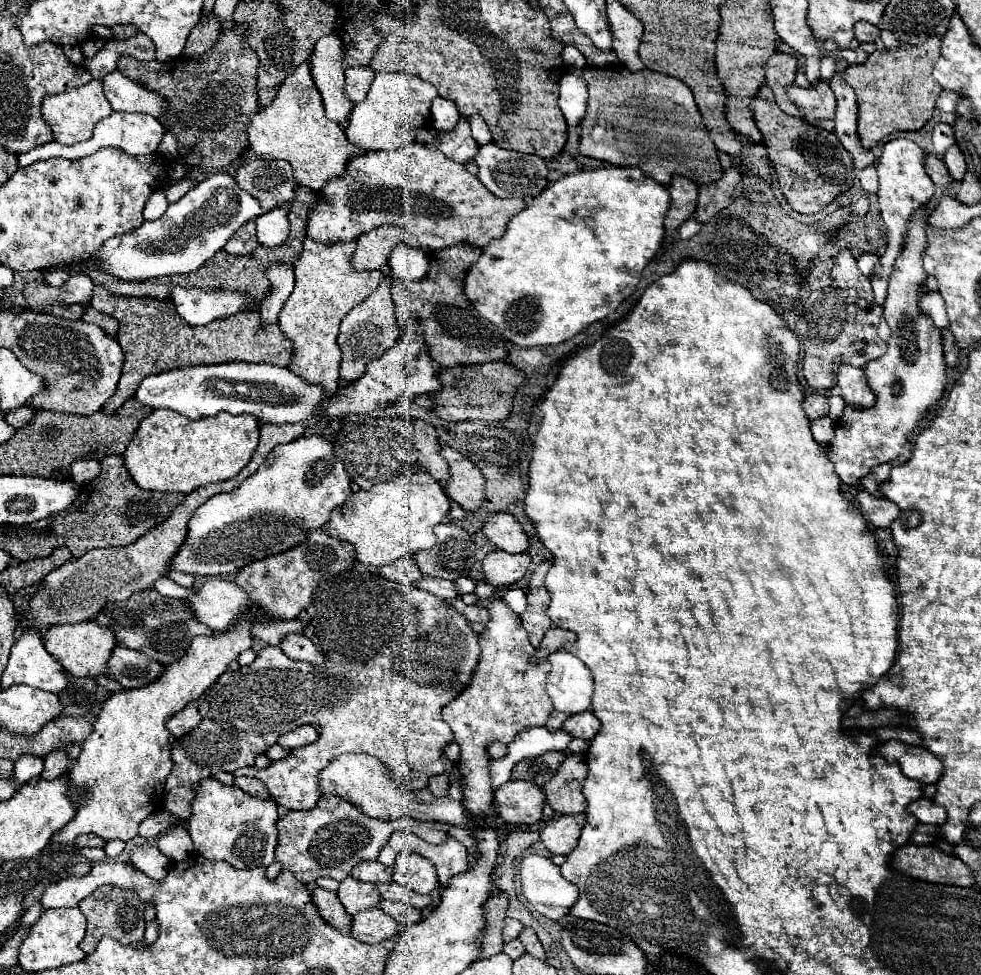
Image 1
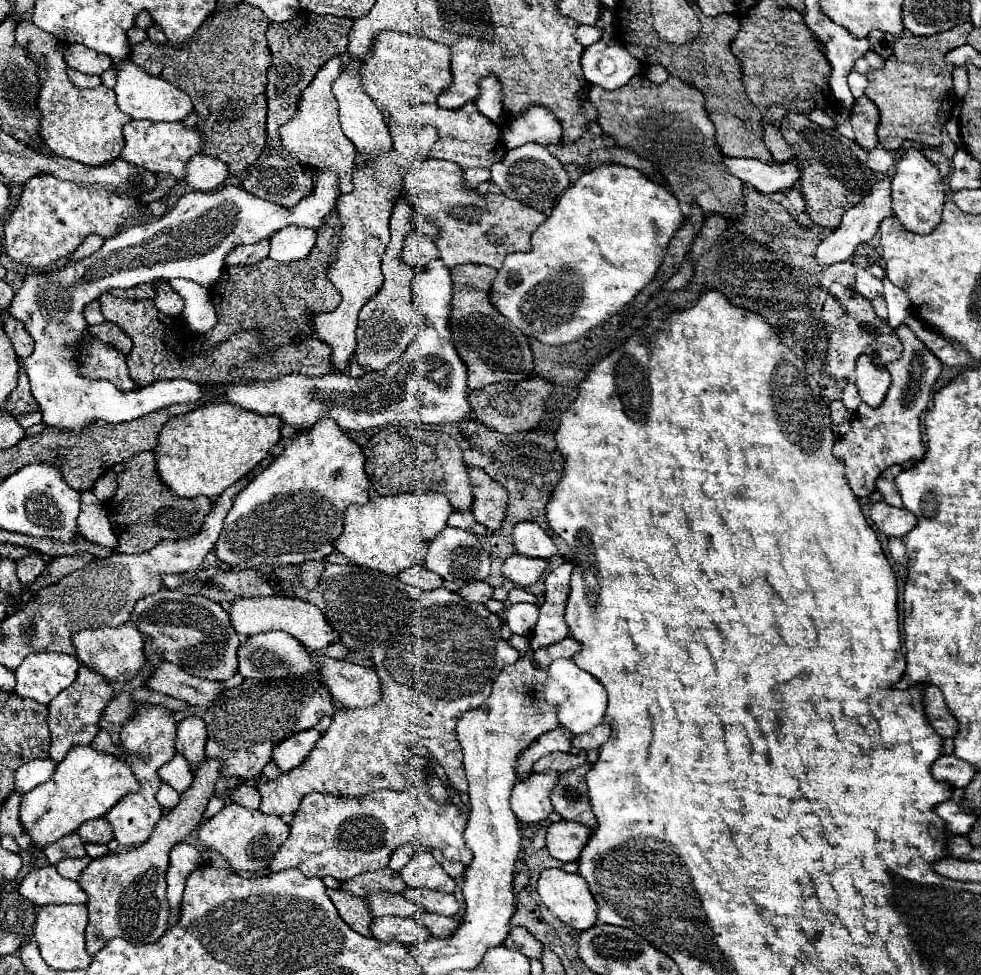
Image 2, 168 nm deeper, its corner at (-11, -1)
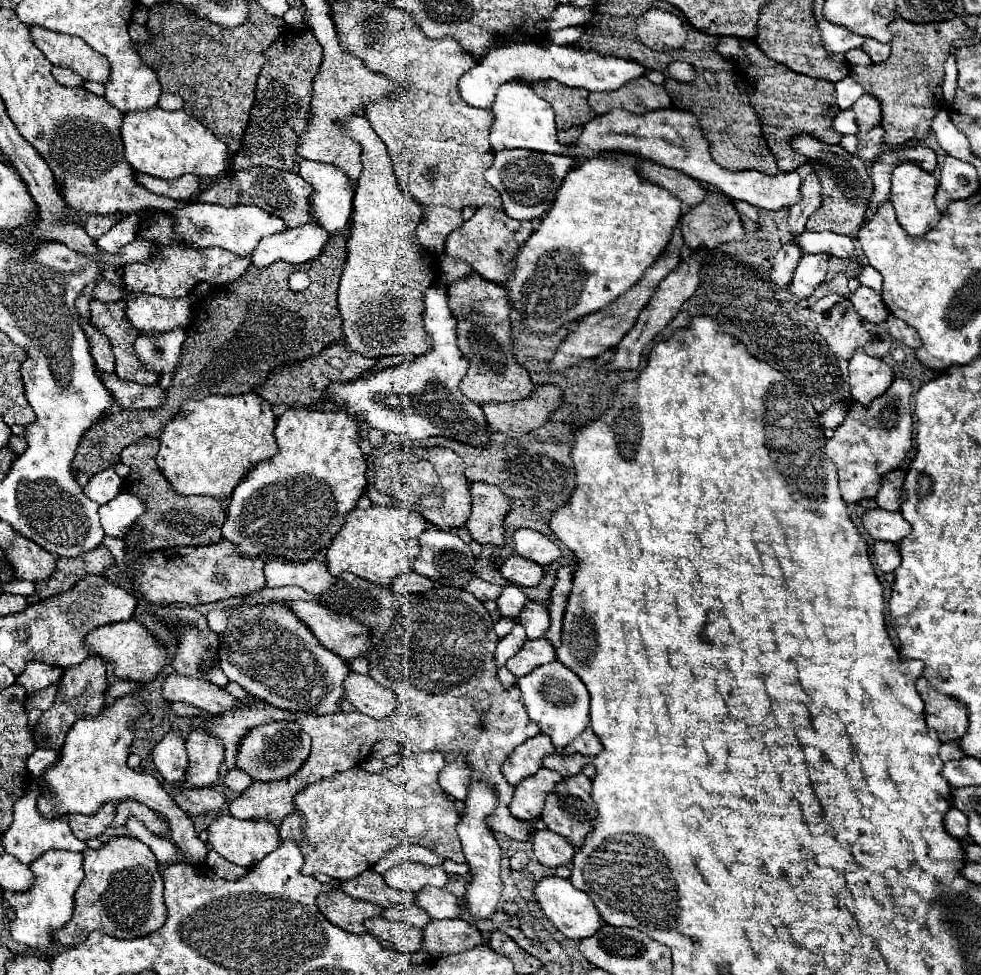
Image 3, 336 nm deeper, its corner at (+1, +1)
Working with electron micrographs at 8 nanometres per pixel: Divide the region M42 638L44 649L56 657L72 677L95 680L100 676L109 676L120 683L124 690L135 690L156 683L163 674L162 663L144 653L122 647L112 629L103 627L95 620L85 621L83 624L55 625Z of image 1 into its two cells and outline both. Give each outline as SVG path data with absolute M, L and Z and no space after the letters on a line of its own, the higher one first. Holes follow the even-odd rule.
M95 620L85 621L83 624L63 624L50 628L42 635L43 646L65 667L66 673L72 677L87 677L95 680L100 676L108 676L108 661L113 649L118 646L112 629L103 627Z
M118 644L108 661L108 676L120 683L124 690L138 689L156 683L164 666L144 653Z

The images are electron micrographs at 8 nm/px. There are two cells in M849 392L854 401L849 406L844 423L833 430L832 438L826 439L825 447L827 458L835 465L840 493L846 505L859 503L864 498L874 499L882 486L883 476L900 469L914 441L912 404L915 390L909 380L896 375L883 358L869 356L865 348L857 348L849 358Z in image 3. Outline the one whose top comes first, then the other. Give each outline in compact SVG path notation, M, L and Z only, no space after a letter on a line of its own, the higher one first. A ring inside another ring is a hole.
M857 348L849 358L849 392L864 407L886 393L896 377L888 362L869 356L865 348Z
M897 375L886 393L875 398L868 407L853 401L844 423L833 430L832 438L826 439L825 454L835 465L846 505L859 503L864 498L874 499L882 486L883 476L900 469L908 457L914 441L914 392L909 380Z

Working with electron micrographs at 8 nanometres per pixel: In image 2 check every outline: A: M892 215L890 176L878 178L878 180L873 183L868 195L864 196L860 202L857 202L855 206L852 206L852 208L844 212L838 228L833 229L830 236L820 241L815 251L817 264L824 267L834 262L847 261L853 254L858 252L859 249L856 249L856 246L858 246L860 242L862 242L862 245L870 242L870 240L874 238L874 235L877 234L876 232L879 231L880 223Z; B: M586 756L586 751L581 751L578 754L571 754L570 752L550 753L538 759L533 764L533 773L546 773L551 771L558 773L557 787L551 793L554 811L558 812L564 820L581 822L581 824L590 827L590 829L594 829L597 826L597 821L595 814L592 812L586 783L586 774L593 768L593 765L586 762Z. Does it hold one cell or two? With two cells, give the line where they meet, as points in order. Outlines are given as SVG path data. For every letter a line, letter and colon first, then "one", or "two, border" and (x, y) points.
A: one
B: two, border (585, 761), (582, 765), (558, 774)

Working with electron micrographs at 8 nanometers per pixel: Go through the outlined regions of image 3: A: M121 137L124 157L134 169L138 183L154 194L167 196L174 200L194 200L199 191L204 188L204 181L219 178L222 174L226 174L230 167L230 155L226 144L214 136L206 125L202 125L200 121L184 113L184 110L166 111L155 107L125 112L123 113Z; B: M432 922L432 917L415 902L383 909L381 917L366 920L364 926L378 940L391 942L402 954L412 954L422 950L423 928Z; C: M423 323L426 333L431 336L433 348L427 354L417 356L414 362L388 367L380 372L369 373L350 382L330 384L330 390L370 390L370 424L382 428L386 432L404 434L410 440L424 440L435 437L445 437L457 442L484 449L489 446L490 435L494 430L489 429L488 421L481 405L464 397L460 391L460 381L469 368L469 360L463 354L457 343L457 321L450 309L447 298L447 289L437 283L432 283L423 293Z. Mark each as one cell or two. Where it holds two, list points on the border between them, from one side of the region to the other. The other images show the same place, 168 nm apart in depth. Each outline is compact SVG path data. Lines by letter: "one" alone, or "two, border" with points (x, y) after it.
A: two, border (136, 173), (140, 172), (161, 179), (174, 179), (186, 173), (191, 173), (204, 180)
B: two, border (380, 917), (409, 921), (422, 928)
C: one

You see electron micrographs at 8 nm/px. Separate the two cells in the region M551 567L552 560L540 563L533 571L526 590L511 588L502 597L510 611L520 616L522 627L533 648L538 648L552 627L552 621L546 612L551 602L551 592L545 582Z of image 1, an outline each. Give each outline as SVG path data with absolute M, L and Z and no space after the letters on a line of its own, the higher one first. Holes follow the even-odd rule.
M552 560L540 563L533 571L526 589L527 606L520 620L533 648L538 648L541 640L552 627L552 621L546 612L551 602L551 592L545 582L551 567Z
M511 588L504 595L502 599L506 602L510 611L518 616L523 616L523 612L527 606L526 590Z

